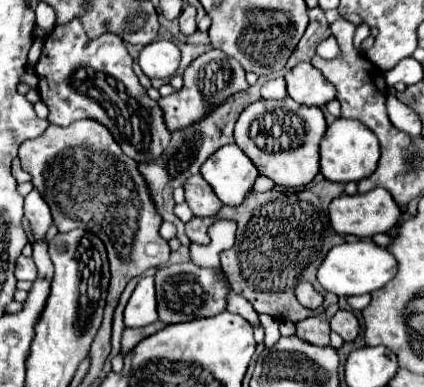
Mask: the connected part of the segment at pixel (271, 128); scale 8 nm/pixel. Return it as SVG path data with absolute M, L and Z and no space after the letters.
M291 98L257 100L241 112L241 116L235 124L235 144L239 144L239 148L251 158L251 162L257 166L259 174L271 178L277 186L295 188L295 186L309 184L317 176L317 172L319 172L319 140L323 138L325 130L327 130L327 124L325 124L323 112L317 106L303 106Z

